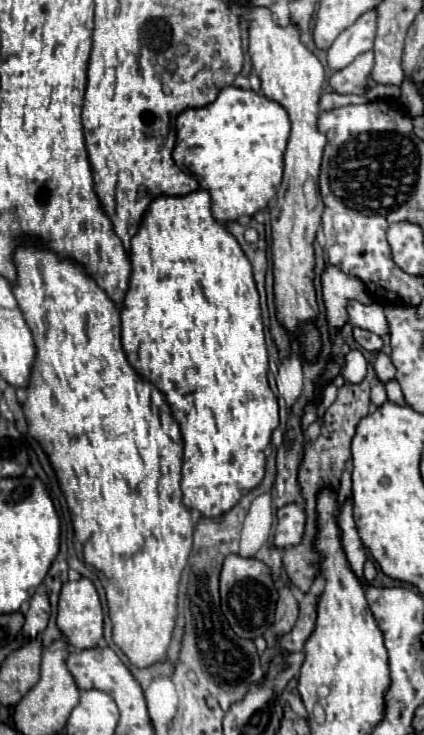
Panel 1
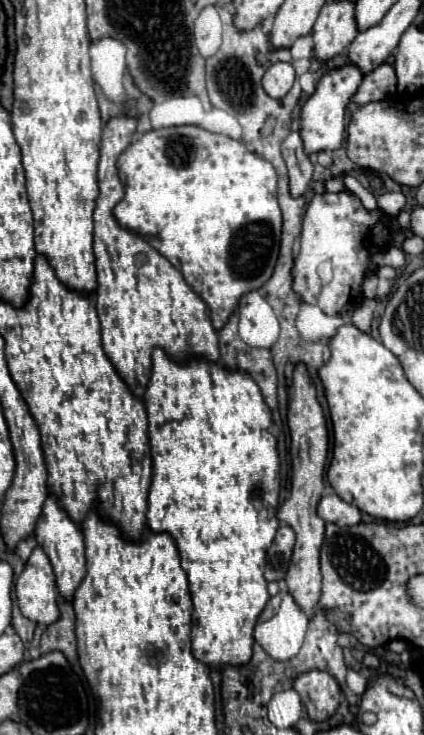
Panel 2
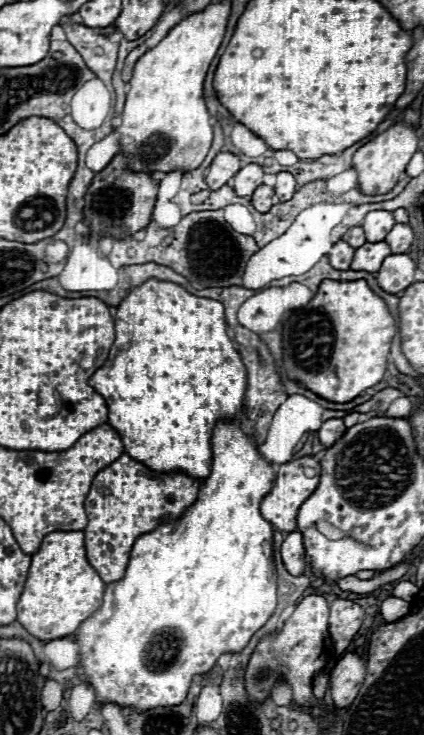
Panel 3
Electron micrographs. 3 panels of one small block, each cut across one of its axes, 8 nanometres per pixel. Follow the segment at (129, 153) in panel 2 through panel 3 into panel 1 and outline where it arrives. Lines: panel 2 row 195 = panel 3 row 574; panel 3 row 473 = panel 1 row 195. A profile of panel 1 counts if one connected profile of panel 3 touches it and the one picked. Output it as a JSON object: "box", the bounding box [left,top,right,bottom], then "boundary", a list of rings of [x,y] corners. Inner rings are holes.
{"box":[174,86,290,222],"boundary":[[[226,86],[220,90],[218,98],[202,108],[188,108],[176,118],[176,148],[174,162],[198,178],[200,188],[210,192],[212,214],[218,222],[238,220],[248,214],[254,216],[258,210],[264,210],[274,198],[282,182],[284,172],[284,150],[290,134],[290,118],[276,100],[266,98],[254,90],[244,90],[236,86]]]}

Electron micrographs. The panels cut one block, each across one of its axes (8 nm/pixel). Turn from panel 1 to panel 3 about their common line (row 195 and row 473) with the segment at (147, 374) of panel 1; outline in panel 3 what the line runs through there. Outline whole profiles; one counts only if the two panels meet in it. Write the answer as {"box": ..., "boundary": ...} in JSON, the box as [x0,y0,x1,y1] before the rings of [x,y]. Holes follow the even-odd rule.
{"box":[88,278,246,480],"boundary":[[[152,278],[152,280],[142,282],[140,286],[134,286],[128,292],[128,296],[118,304],[114,320],[116,320],[116,342],[112,344],[112,348],[108,352],[108,360],[88,380],[88,384],[98,394],[102,394],[106,404],[108,404],[108,424],[120,434],[126,454],[132,456],[134,460],[146,464],[148,468],[152,468],[156,472],[174,472],[176,470],[176,472],[186,472],[192,478],[204,480],[210,474],[210,462],[212,462],[212,450],[210,450],[212,428],[218,420],[232,420],[240,414],[240,408],[242,408],[242,402],[244,402],[244,392],[246,392],[246,368],[240,360],[240,354],[236,352],[234,344],[230,342],[230,338],[226,334],[224,306],[218,300],[212,300],[212,298],[194,296],[188,290],[184,290],[180,284]]]}

